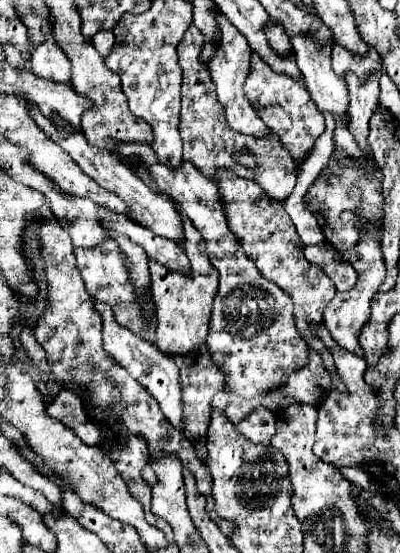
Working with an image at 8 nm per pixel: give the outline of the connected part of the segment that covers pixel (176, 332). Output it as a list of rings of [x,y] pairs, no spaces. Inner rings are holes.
[[[183,217],[185,223],[185,253],[191,259],[191,273],[183,275],[177,271],[169,271],[157,261],[149,261],[151,271],[151,293],[157,307],[157,347],[165,355],[185,357],[189,351],[205,345],[209,335],[209,319],[213,309],[213,299],[217,295],[219,275],[215,267],[209,267],[209,259],[205,255],[205,243],[201,235],[193,229],[193,225]]]

